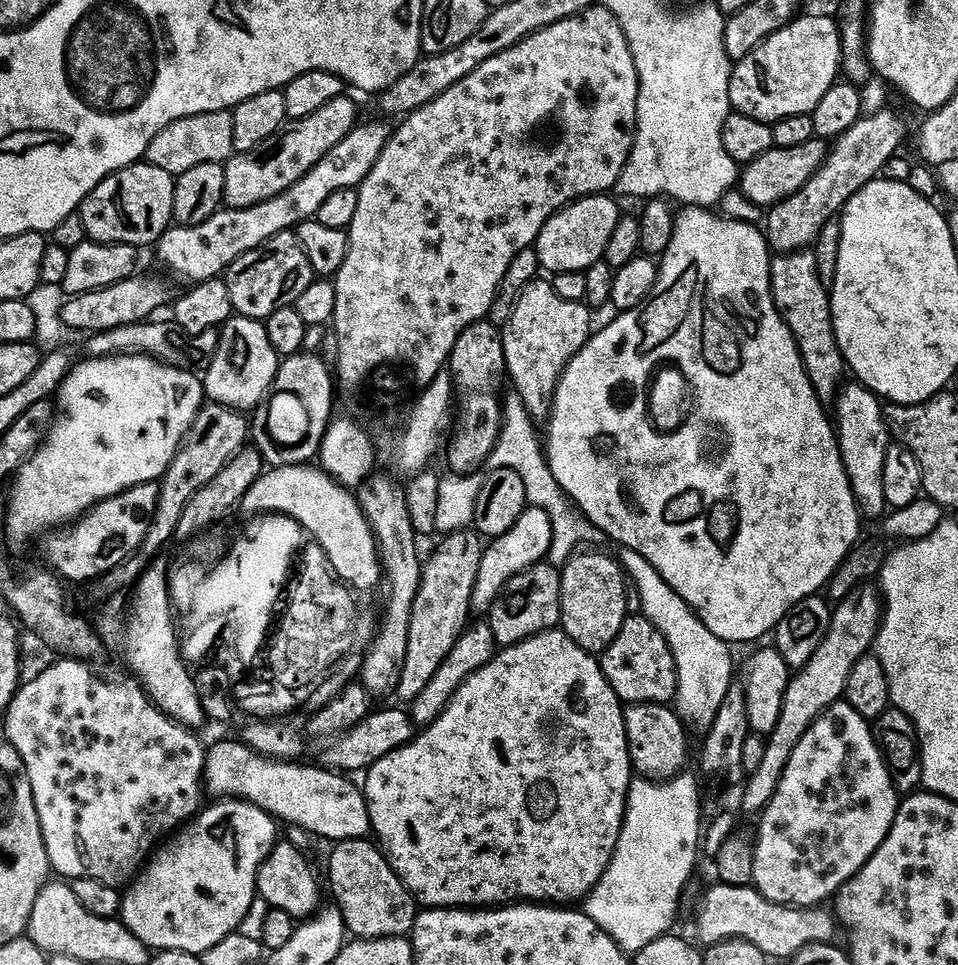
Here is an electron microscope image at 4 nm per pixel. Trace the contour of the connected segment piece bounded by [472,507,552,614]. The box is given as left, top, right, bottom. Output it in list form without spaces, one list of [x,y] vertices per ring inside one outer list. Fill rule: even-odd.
[[[529,507],[506,530],[506,534],[495,537],[485,547],[482,554],[482,562],[478,566],[478,574],[474,582],[474,594],[472,595],[472,607],[477,613],[487,613],[492,603],[502,594],[502,590],[518,574],[522,574],[535,564],[547,561],[551,550],[552,528],[549,514],[542,508]]]

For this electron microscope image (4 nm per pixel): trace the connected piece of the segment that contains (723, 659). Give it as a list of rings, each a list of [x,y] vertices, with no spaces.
[[[624,548],[621,553],[618,559],[634,585],[635,599],[636,596],[640,599],[639,611],[664,635],[674,654],[680,683],[676,687],[674,701],[676,713],[689,729],[697,728],[700,734],[707,734],[714,726],[714,718],[718,718],[718,709],[722,707],[722,701],[734,686],[733,649],[727,640],[710,634],[710,630],[701,622],[696,611],[664,581],[662,574],[658,574],[658,570],[650,566],[650,562],[646,562],[646,558],[642,558],[642,554],[629,548]]]

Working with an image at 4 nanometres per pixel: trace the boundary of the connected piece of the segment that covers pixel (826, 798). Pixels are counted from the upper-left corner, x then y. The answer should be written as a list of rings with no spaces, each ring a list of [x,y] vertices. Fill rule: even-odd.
[[[848,703],[832,704],[817,718],[814,726],[810,726],[810,730],[806,730],[802,742],[798,742],[798,746],[794,746],[794,754],[790,754],[790,762],[782,774],[782,782],[778,782],[778,790],[774,794],[774,798],[770,801],[768,807],[763,809],[762,815],[759,817],[759,819],[761,818],[760,833],[757,834],[756,840],[754,839],[751,883],[770,902],[786,904],[801,910],[815,909],[817,906],[823,905],[820,904],[823,900],[831,901],[836,893],[841,888],[846,887],[858,872],[866,866],[866,862],[872,857],[874,850],[878,850],[878,846],[882,846],[882,842],[896,817],[897,807],[898,793],[896,787],[892,785],[888,767],[884,764],[876,740],[872,737],[872,724],[864,720],[862,714],[858,714],[858,710],[851,708]]]

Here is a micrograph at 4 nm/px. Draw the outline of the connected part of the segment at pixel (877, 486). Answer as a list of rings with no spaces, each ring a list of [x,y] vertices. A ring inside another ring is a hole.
[[[859,382],[849,383],[834,401],[834,431],[840,444],[840,457],[850,478],[856,504],[865,517],[885,515],[886,486],[882,486],[882,470],[886,470],[886,454],[890,447],[890,433],[886,408],[879,396]]]

